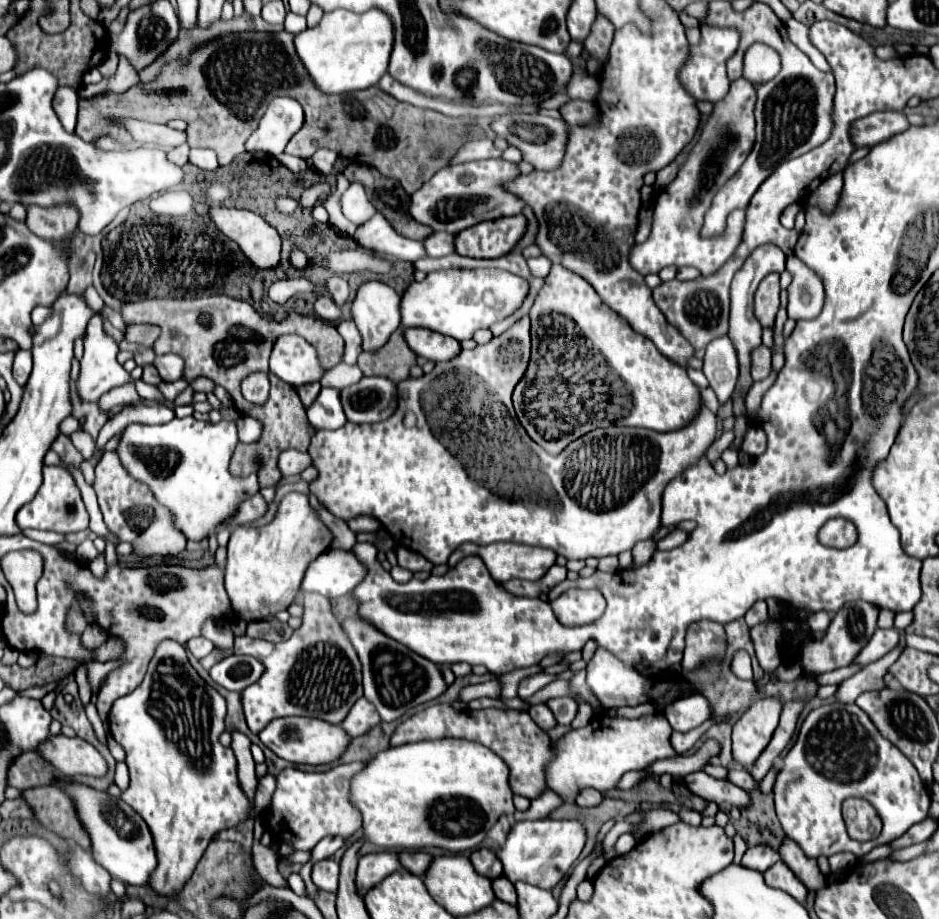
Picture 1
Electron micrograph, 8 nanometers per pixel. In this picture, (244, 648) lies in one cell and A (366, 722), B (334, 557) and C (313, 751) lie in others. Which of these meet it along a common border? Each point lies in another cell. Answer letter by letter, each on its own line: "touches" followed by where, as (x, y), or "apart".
A: touches (349, 710)
B: touches (317, 595)
C: touches (301, 716)

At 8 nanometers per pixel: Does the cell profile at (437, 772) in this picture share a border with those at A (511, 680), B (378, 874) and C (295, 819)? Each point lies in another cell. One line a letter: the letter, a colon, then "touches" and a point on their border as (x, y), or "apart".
A: apart
B: touches (387, 849)
C: touches (348, 792)

